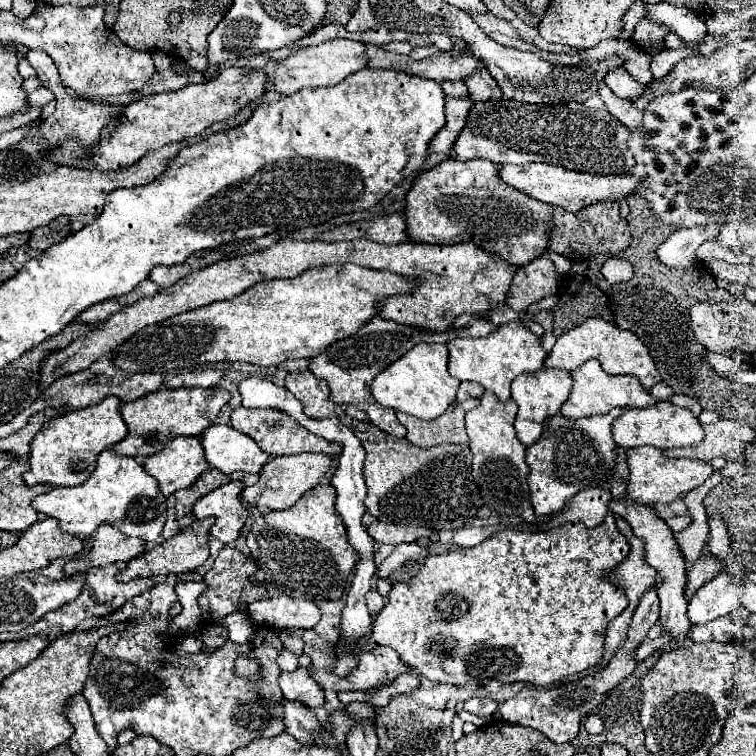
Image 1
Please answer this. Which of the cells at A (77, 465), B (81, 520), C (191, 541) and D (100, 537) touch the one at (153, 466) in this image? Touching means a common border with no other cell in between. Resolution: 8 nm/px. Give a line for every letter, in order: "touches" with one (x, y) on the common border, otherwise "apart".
A: apart
B: touches (154, 478)
C: apart
D: apart

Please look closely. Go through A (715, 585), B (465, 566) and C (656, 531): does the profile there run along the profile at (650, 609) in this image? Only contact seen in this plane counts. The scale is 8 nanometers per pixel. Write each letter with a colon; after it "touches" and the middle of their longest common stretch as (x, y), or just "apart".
A: apart
B: touches (538, 686)
C: touches (659, 601)

